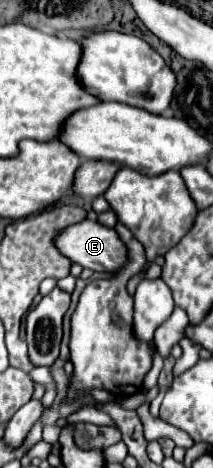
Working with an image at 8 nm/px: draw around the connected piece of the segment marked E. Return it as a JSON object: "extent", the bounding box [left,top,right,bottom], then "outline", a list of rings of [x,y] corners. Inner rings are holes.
{"extent":[56,220,130,274],"outline":[[[84,220],[80,224],[74,224],[74,226],[66,228],[66,232],[58,234],[56,244],[58,244],[58,248],[60,248],[60,252],[64,256],[74,260],[82,268],[92,268],[94,272],[114,274],[114,272],[120,272],[128,264],[128,260],[130,260],[128,258],[128,248],[120,240],[116,230],[102,226],[98,220]]]}

